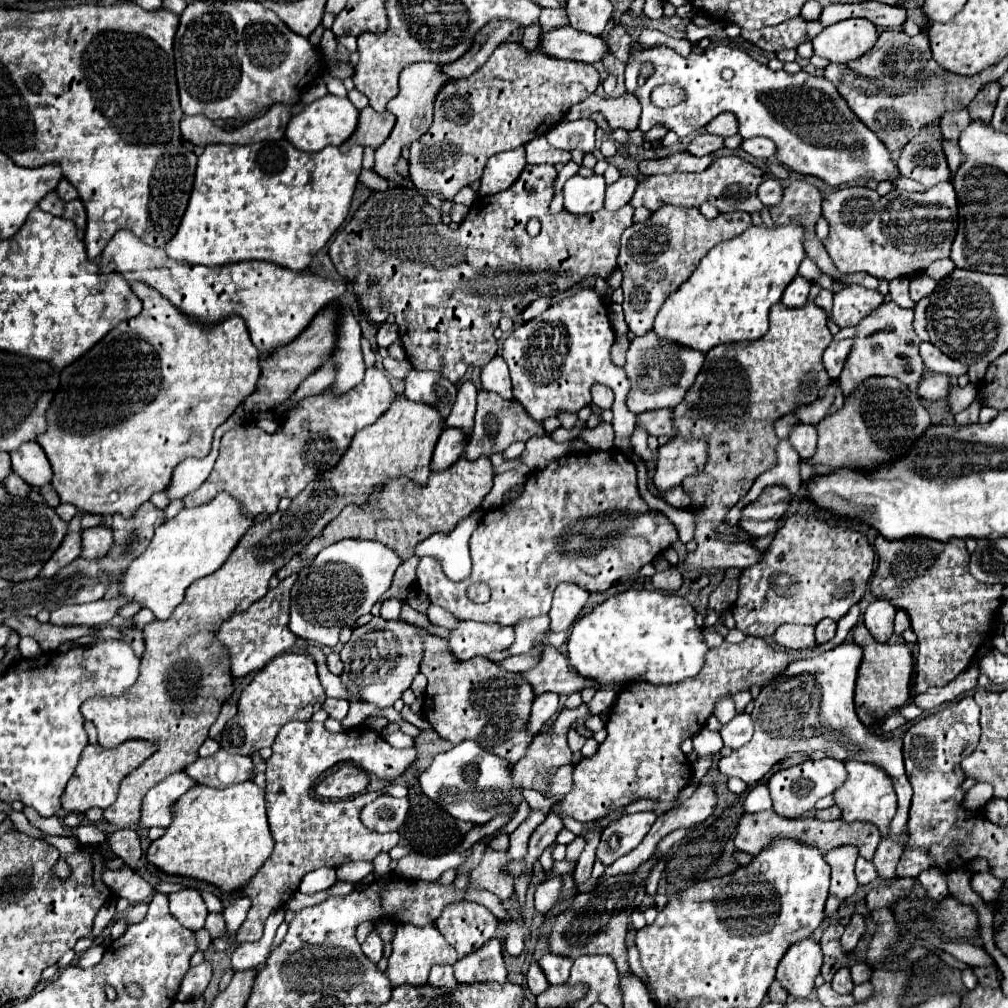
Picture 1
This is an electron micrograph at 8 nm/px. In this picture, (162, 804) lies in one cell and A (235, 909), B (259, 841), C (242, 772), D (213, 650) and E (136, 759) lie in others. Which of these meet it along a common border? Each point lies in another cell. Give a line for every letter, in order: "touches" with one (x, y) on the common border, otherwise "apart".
A: apart
B: touches (175, 802)
C: touches (190, 776)
D: touches (151, 788)
E: apart

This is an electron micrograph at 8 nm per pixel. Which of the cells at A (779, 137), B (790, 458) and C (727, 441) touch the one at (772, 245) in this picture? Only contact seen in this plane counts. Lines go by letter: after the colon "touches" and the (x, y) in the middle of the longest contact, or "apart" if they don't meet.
A: apart
B: apart
C: touches (748, 340)

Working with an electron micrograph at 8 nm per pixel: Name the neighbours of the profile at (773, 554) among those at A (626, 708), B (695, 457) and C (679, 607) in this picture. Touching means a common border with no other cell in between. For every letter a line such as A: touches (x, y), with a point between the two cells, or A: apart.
A: touches (758, 636)
B: apart
C: apart

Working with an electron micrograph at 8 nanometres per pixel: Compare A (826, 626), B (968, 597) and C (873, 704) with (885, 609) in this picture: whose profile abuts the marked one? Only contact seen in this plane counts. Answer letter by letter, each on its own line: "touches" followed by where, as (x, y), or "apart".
A: apart
B: touches (884, 600)
C: touches (872, 635)

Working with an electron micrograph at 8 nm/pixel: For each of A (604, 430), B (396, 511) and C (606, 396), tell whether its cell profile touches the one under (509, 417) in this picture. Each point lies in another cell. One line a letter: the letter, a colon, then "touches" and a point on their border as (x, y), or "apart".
A: apart
B: touches (477, 458)
C: apart

